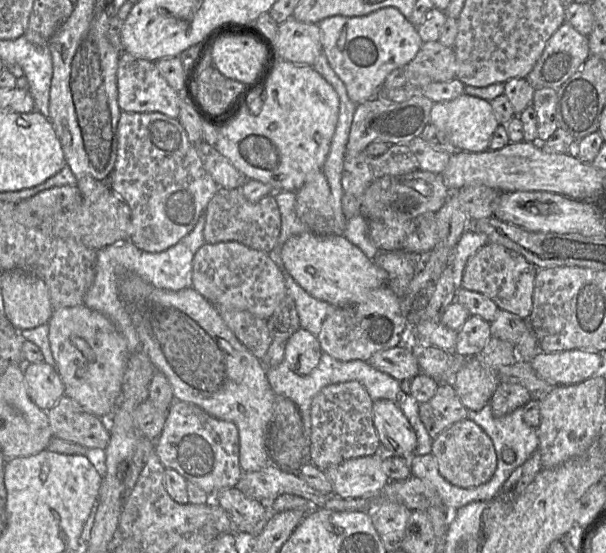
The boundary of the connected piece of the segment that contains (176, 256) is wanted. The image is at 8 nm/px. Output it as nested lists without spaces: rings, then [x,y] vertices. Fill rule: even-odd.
[[[203,211],[193,230],[177,244],[162,252],[145,252],[131,241],[123,240],[97,251],[95,278],[84,296],[84,305],[106,316],[122,334],[129,353],[142,352],[137,332],[130,315],[120,298],[118,286],[122,279],[137,275],[152,286],[168,291],[179,291],[192,285],[192,262],[194,254],[205,243],[203,230],[206,222]]]

